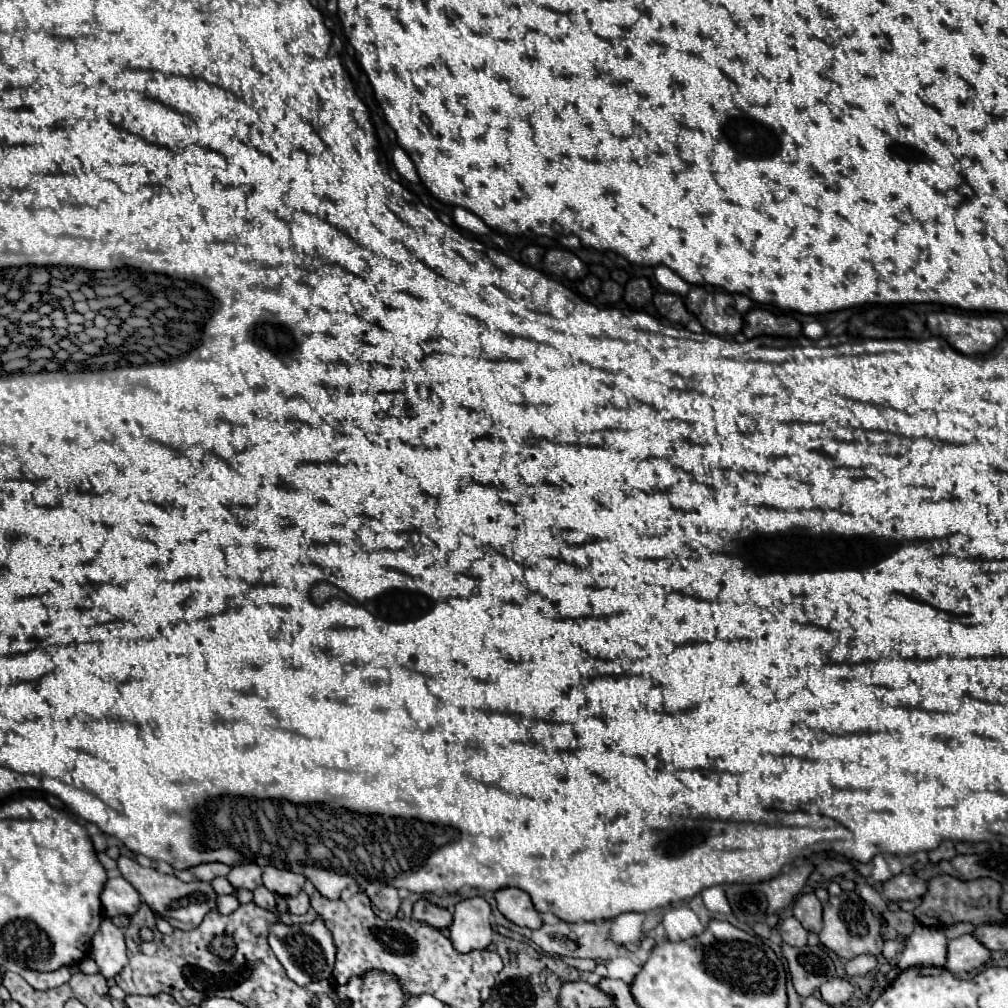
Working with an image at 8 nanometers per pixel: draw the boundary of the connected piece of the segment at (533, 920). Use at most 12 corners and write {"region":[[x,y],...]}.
{"region":[[516,887],[494,893],[500,913],[520,927],[538,929],[542,919],[530,895]]}

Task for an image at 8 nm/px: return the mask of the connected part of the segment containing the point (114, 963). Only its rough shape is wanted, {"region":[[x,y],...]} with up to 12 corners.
{"region":[[104,917],[92,957],[104,977],[128,963],[124,929]]}

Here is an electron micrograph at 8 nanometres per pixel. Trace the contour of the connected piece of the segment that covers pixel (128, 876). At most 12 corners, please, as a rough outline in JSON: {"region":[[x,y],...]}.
{"region":[[118,857],[122,877],[176,929],[198,927],[216,911],[206,881]]}

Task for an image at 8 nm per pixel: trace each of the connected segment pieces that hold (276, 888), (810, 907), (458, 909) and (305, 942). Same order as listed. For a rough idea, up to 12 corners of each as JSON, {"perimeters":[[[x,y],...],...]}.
{"perimeters":[[[264,867],[264,885],[278,895],[296,895],[306,877]],[[814,893],[794,903],[794,917],[810,933],[822,929],[822,903]],[[482,897],[454,907],[450,941],[460,953],[492,941],[490,905]],[[322,917],[274,923],[268,943],[298,985],[330,979],[336,947]]]}

